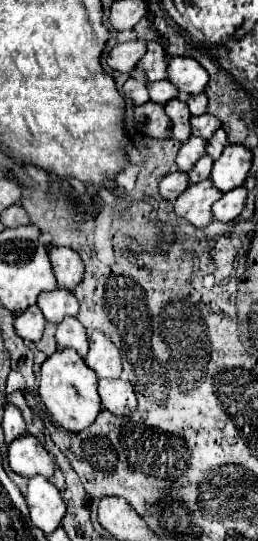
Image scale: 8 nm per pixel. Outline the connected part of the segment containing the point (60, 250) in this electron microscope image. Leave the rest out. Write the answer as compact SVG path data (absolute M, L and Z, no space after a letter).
M50 247L50 261L54 267L54 275L64 289L74 289L84 275L84 265L80 255L68 247Z

